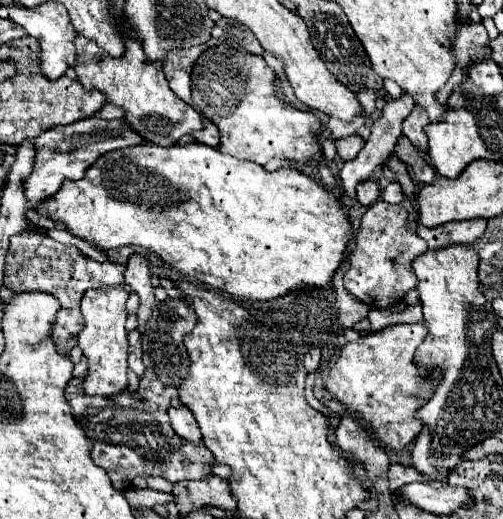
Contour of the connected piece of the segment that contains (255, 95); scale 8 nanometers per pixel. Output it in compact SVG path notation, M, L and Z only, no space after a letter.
M218 44L210 50L206 50L194 64L192 70L192 104L220 128L220 146L218 150L236 158L252 160L258 164L266 164L270 158L288 158L296 162L306 162L308 158L320 158L320 144L316 140L316 134L322 130L322 122L312 112L300 112L294 108L288 108L280 104L274 98L272 92L272 80L274 70L266 66L266 62L260 56L246 54L242 50L228 48L226 44Z

